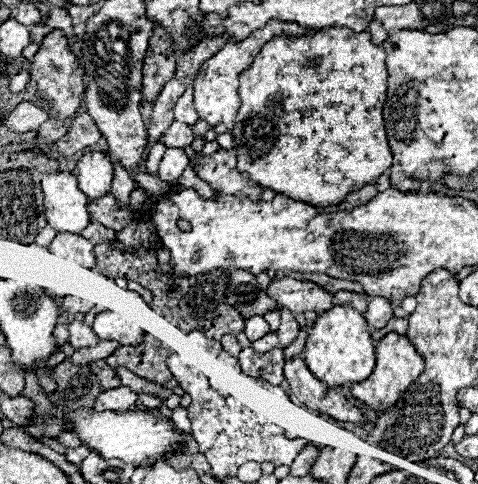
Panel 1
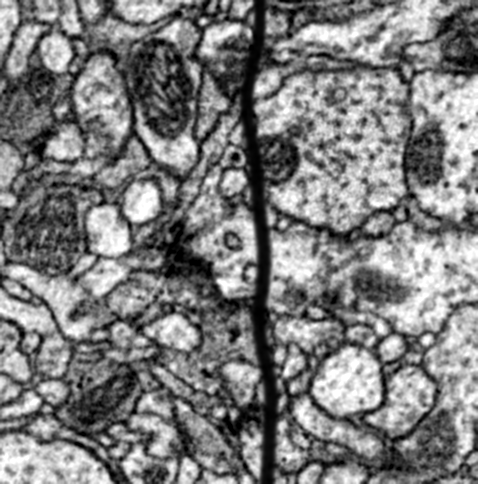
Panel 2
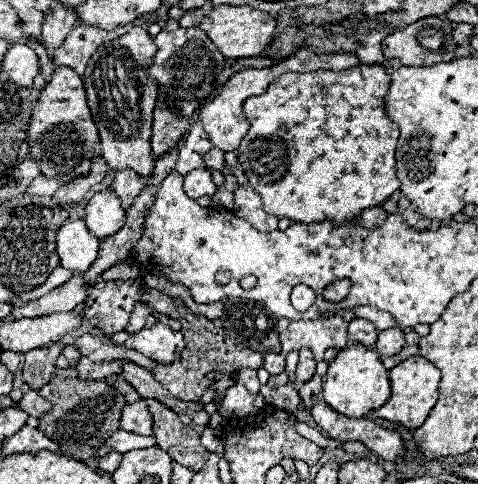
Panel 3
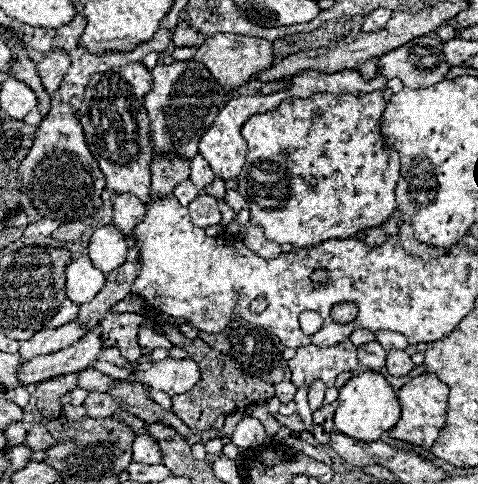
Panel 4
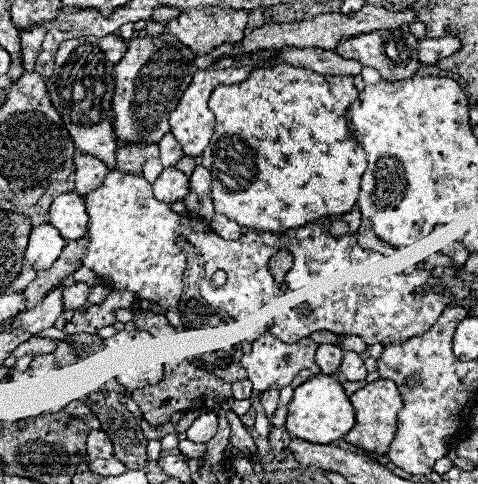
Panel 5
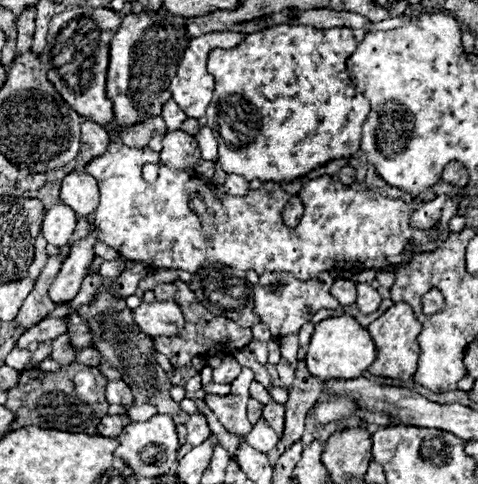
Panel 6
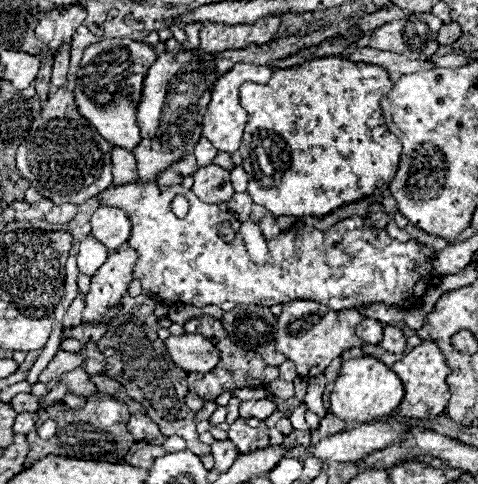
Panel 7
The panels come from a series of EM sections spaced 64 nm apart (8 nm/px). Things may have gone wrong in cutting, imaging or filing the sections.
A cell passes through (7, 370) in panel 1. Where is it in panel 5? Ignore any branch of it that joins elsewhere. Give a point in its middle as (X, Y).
(1, 345)

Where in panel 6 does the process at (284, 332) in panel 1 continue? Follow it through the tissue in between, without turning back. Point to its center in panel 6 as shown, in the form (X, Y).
(289, 345)

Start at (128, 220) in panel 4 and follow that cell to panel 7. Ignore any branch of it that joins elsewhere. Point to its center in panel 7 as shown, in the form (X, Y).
(125, 166)

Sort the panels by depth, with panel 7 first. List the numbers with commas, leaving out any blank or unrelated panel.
7, 6, 5, 4, 3, 2, 1

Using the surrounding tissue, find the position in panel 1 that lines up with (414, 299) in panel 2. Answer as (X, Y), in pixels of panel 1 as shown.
(394, 263)

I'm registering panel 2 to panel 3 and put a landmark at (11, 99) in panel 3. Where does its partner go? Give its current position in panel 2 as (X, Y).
(44, 82)

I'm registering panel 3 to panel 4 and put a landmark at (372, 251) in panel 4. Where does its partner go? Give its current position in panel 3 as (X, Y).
(368, 229)

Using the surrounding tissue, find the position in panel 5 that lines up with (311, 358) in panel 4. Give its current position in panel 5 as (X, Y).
(269, 355)

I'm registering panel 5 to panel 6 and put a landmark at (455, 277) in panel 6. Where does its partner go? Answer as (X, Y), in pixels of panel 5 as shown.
(442, 356)

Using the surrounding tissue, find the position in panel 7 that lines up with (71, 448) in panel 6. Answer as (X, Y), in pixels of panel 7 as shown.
(93, 478)

